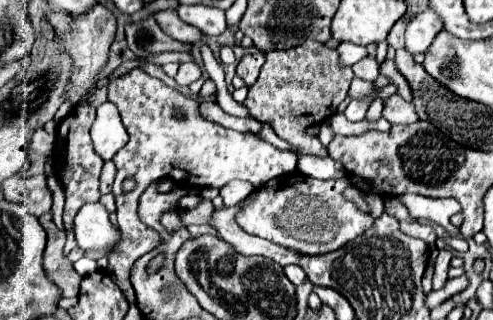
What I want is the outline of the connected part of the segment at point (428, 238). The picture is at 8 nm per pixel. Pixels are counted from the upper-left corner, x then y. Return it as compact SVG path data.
M408 220L399 221L399 224L400 230L404 234L421 239L425 241L429 247L435 248L435 242L438 237L435 230L431 226L420 224L418 221Z

